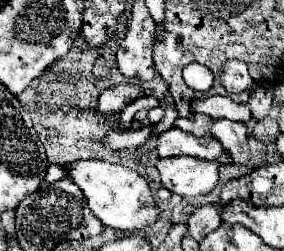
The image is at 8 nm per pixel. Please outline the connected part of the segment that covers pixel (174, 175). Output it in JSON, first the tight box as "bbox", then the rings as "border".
{"bbox":[157,153,231,197],"border":[[[228,153],[213,161],[179,155],[157,159],[157,171],[161,185],[171,193],[177,193],[181,197],[199,197],[215,189],[219,181],[219,165],[229,165],[231,161]]]}

